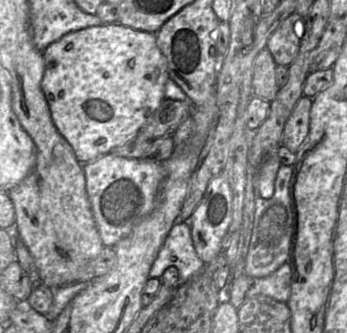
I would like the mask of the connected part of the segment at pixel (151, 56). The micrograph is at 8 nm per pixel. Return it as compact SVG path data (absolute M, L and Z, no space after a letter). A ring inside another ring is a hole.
M121 23L90 26L65 34L43 51L45 71L41 87L52 120L72 146L81 164L93 162L132 139L146 125L165 99L168 62L157 45L156 33Z

